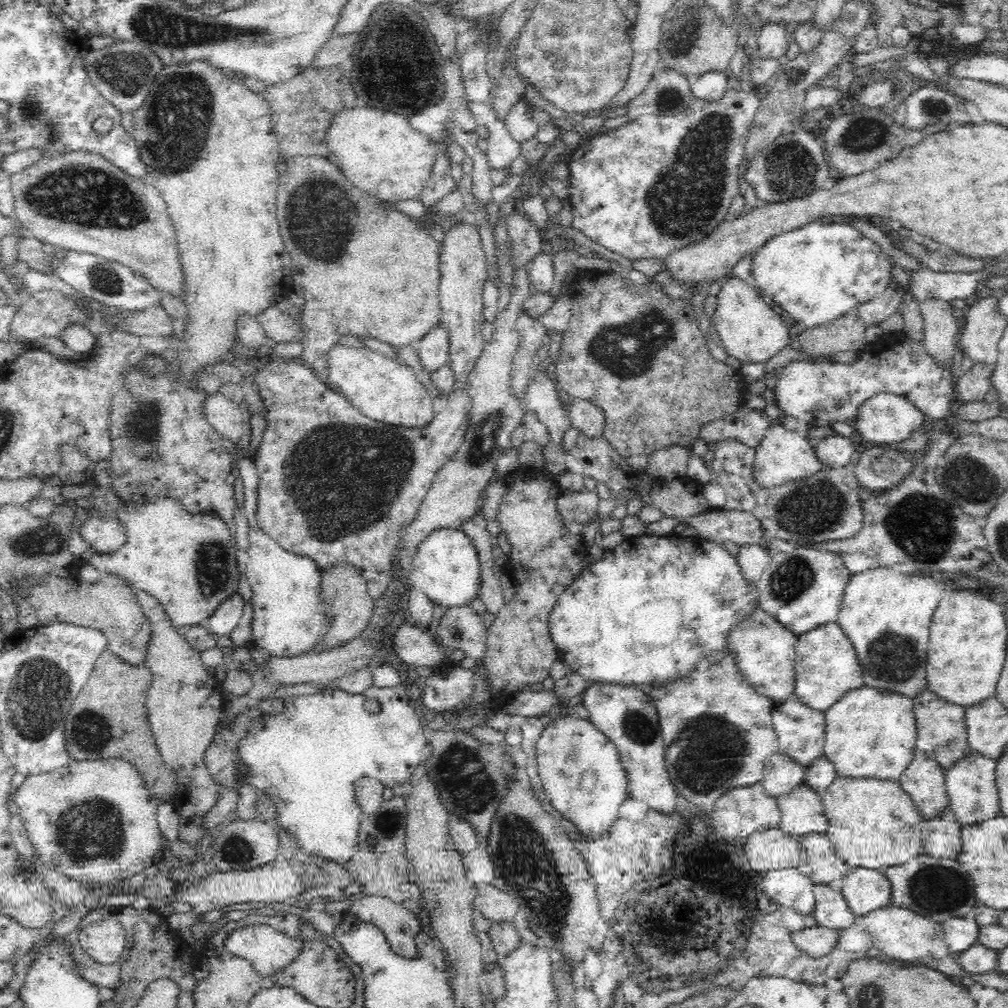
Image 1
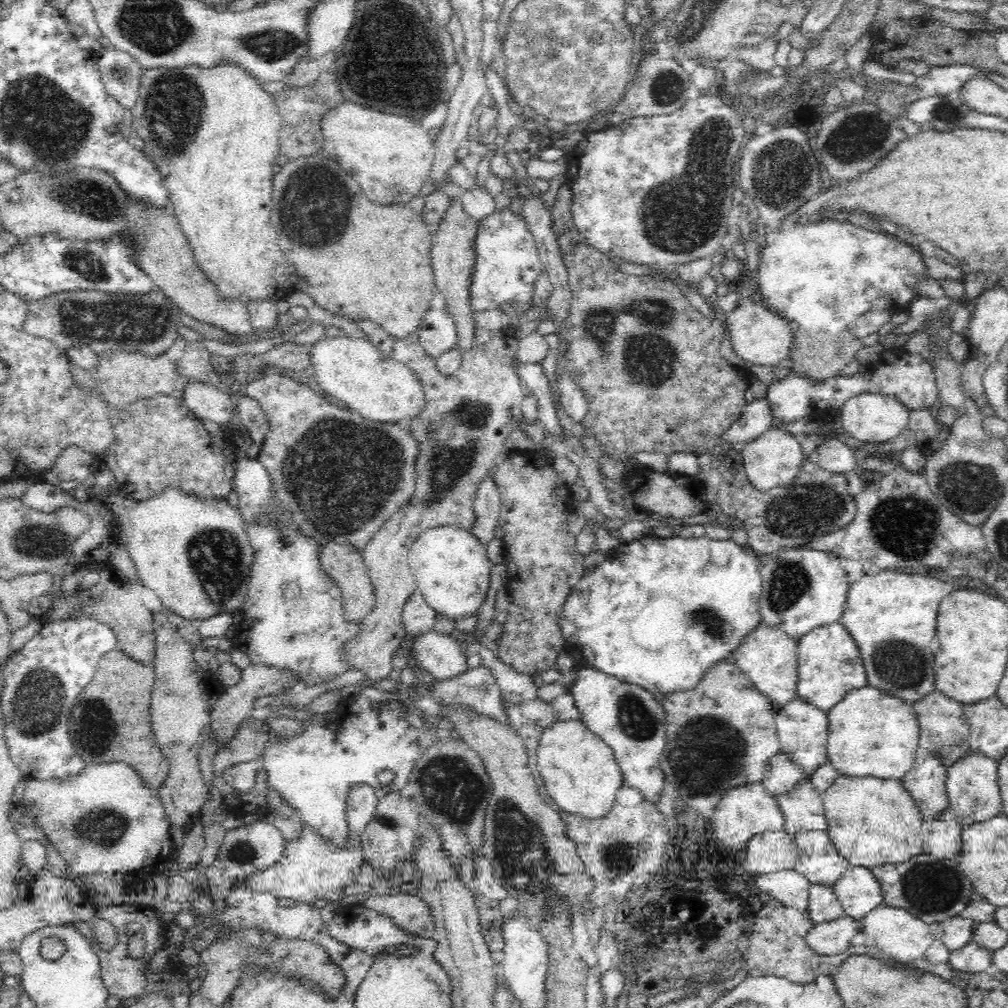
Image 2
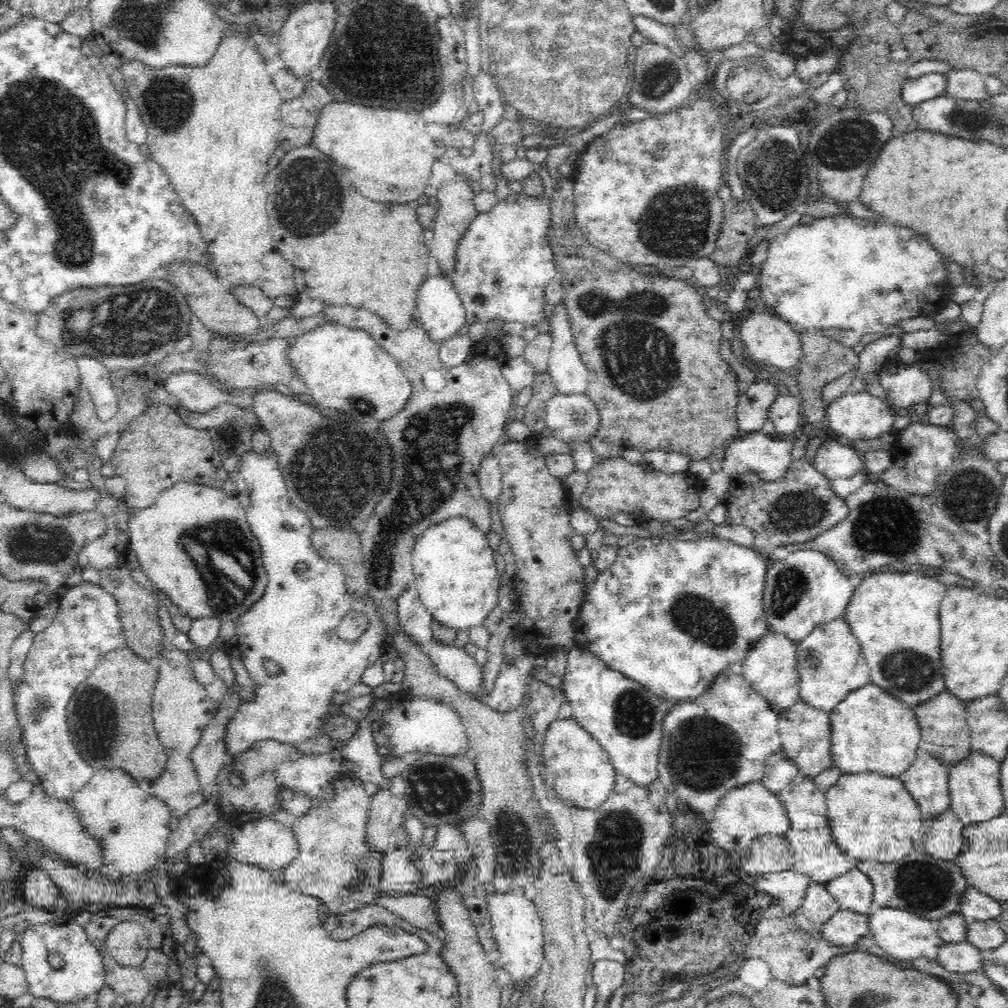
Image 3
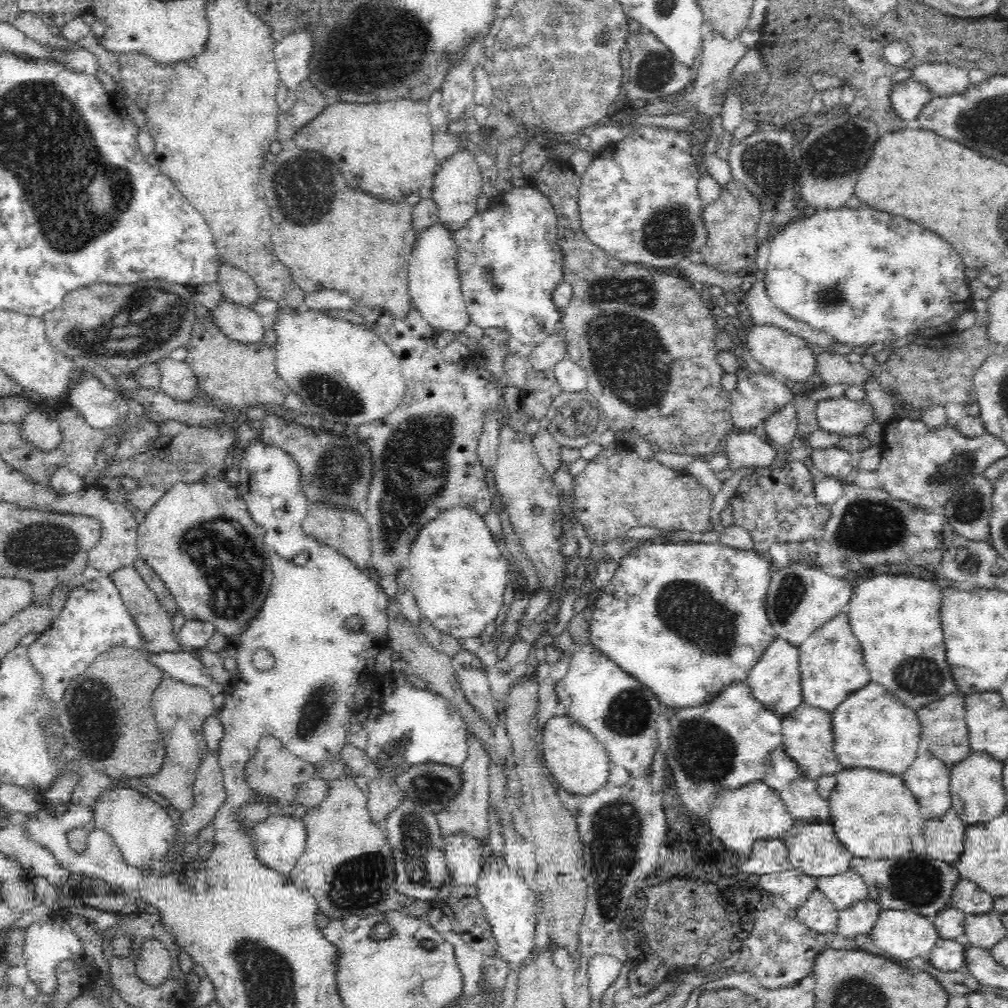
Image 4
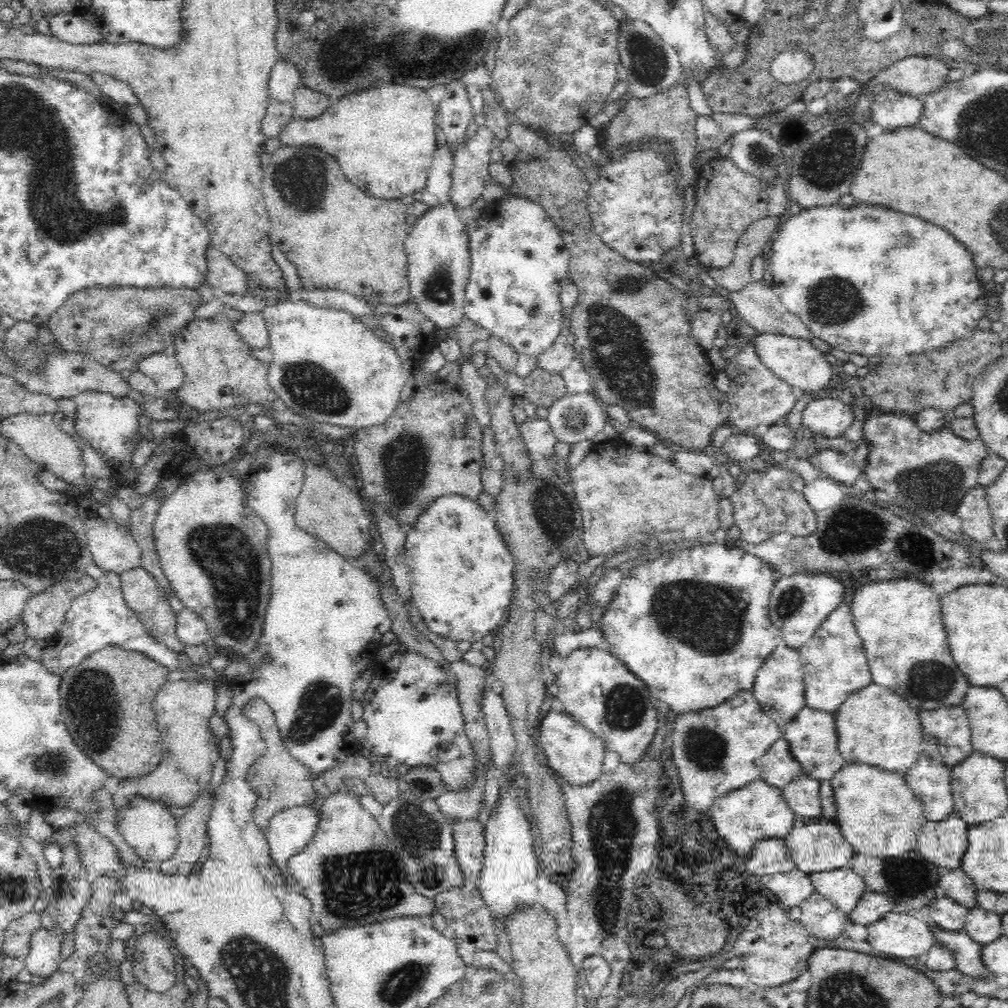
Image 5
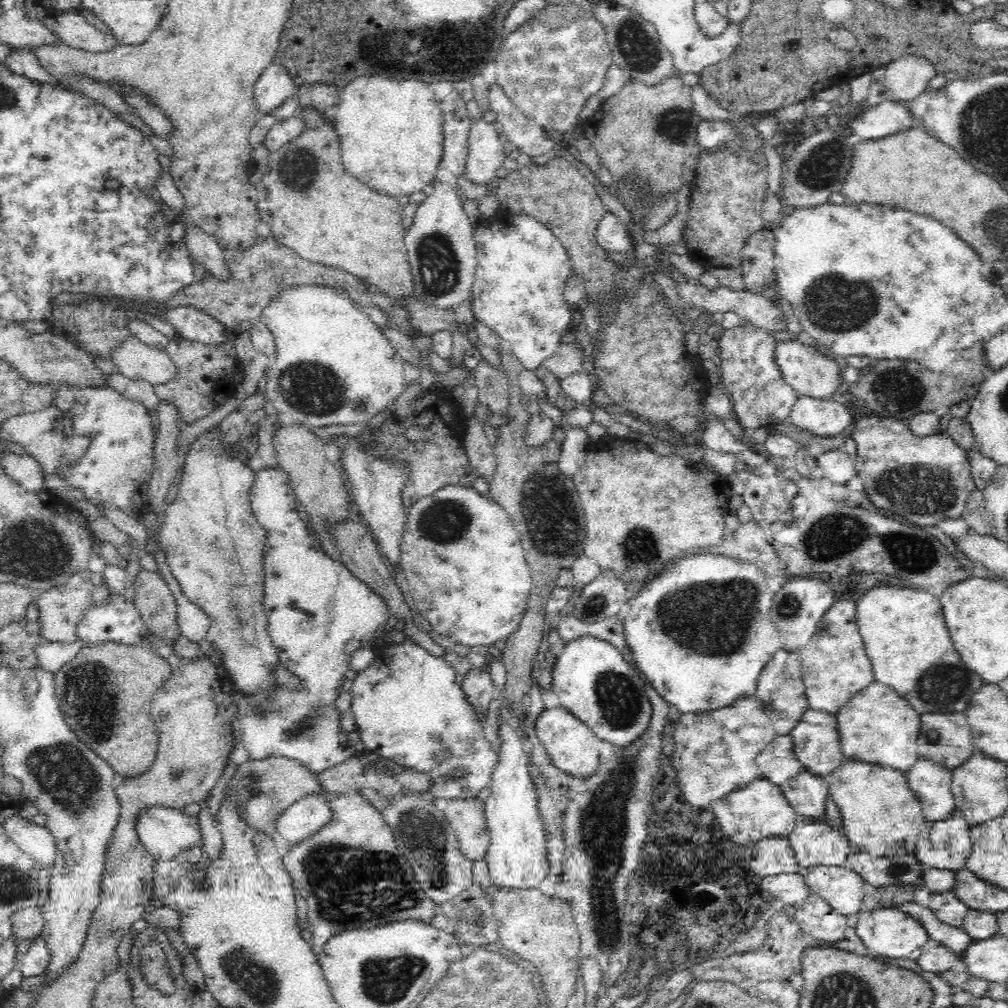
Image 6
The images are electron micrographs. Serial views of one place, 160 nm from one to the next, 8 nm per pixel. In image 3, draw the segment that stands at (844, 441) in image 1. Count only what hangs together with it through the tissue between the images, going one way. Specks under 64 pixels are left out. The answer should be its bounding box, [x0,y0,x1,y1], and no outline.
[813,442,865,481]

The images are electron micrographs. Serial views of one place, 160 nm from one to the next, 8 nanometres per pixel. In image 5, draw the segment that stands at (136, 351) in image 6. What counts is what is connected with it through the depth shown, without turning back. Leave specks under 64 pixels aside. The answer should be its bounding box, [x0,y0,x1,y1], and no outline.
[137,354,186,393]

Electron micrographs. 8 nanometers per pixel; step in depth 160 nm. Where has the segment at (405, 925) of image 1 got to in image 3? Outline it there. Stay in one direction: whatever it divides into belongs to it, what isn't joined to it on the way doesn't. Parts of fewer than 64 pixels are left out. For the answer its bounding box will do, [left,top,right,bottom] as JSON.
[375,892,441,934]

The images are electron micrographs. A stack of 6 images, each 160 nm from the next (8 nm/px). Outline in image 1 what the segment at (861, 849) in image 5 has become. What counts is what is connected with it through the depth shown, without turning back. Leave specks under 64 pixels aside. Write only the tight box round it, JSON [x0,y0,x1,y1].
[822,778,925,871]

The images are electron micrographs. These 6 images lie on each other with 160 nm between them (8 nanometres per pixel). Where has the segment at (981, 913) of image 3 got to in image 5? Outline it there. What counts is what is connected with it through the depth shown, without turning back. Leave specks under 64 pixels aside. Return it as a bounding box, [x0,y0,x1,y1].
[940,869,979,908]

